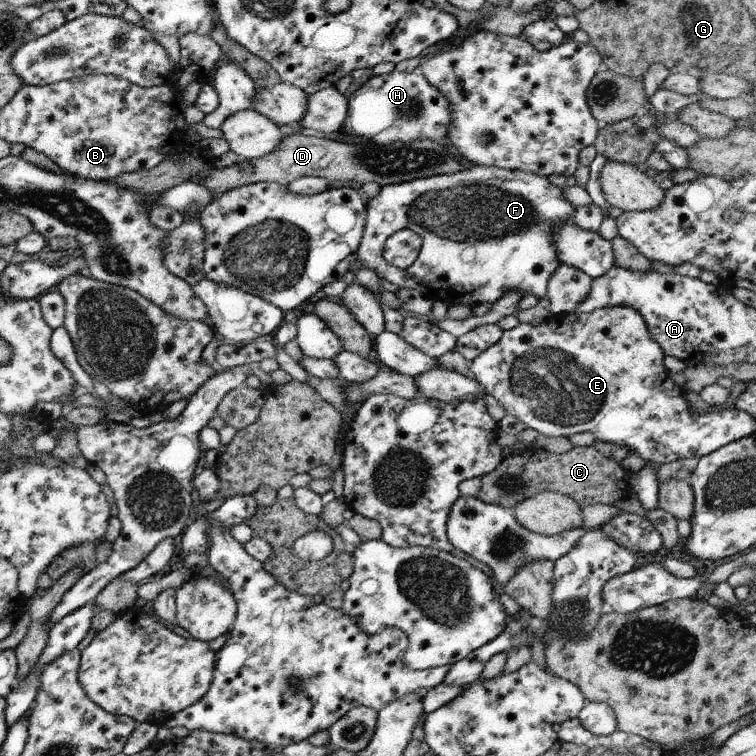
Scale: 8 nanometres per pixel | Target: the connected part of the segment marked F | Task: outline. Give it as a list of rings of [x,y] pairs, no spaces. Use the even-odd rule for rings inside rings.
[[[468,164],[455,173],[381,187],[379,193],[366,204],[362,238],[354,260],[359,267],[371,270],[379,279],[387,280],[399,289],[419,292],[429,303],[441,300],[447,307],[457,304],[467,310],[479,304],[491,305],[505,289],[515,289],[521,294],[530,293],[539,300],[546,295],[547,282],[560,266],[554,250],[553,234],[556,227],[571,221],[574,208],[565,200],[563,190],[548,182],[547,177]],[[402,230],[418,235],[421,241],[416,260],[403,270],[389,265],[382,256],[387,238]]]

